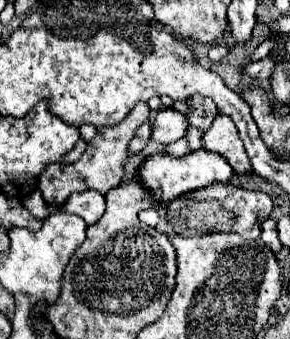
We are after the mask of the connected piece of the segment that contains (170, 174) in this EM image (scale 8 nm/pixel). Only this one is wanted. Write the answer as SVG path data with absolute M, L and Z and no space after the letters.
M203 148L197 152L189 152L183 158L173 158L169 154L155 154L155 156L145 158L145 162L137 168L137 178L145 184L145 188L151 190L153 198L163 204L167 204L169 200L185 192L209 186L213 182L229 182L231 176L233 176L233 168L227 164L227 160Z

